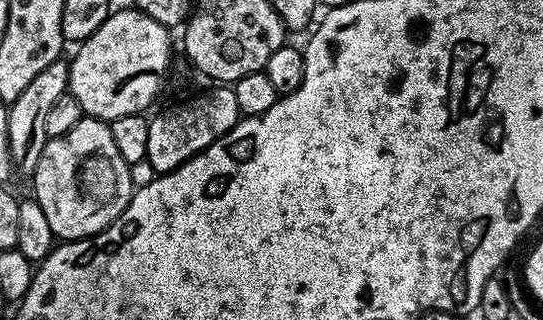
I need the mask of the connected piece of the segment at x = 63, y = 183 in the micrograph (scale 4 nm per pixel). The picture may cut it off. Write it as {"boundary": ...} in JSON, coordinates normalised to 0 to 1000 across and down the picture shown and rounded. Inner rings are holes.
{"boundary":[[[157,363],[118,425],[87,431],[81,475],[66,513],[59,566],[59,616],[81,650],[81,678],[101,747],[171,744],[199,713],[236,650],[250,566],[243,525],[221,488],[201,391],[186,369]]]}

